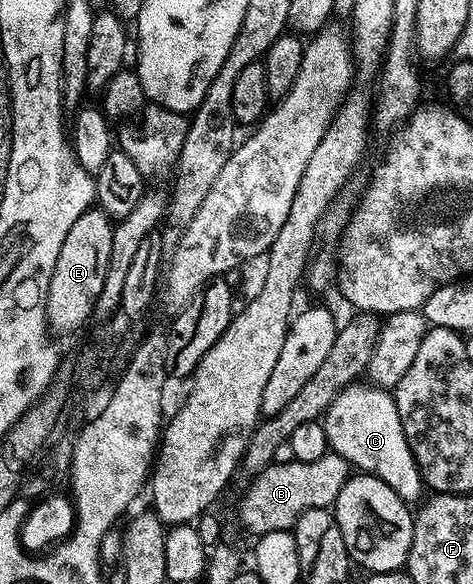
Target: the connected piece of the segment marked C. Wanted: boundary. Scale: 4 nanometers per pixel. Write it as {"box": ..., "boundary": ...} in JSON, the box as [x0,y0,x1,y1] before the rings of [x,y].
{"box":[324,385,424,504],"boundary":[[[360,385],[347,386],[325,410],[324,425],[329,449],[349,462],[351,467],[375,474],[388,484],[388,488],[392,488],[392,492],[396,492],[396,496],[414,504],[424,491],[424,481],[402,431],[393,393],[386,388]]]}

